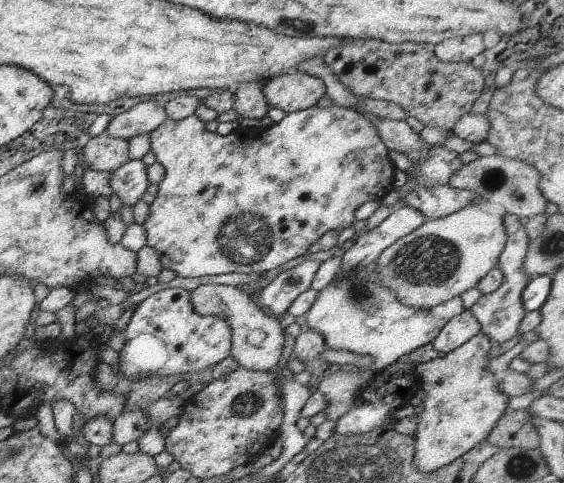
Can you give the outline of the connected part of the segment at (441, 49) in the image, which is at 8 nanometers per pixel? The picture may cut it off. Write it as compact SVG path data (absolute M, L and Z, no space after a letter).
M484 33L470 36L452 36L437 43L434 46L434 53L440 61L448 63L470 62L471 59L486 49L483 44L484 36Z

